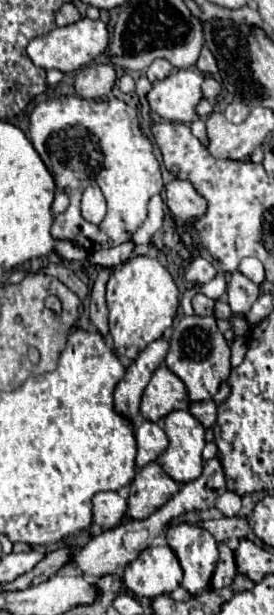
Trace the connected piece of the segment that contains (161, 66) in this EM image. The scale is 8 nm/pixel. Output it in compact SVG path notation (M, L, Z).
M155 59L155 61L149 65L149 69L147 69L147 79L149 79L151 83L155 83L155 81L165 79L171 71L173 71L173 65L171 65L169 61L165 61L165 59Z

